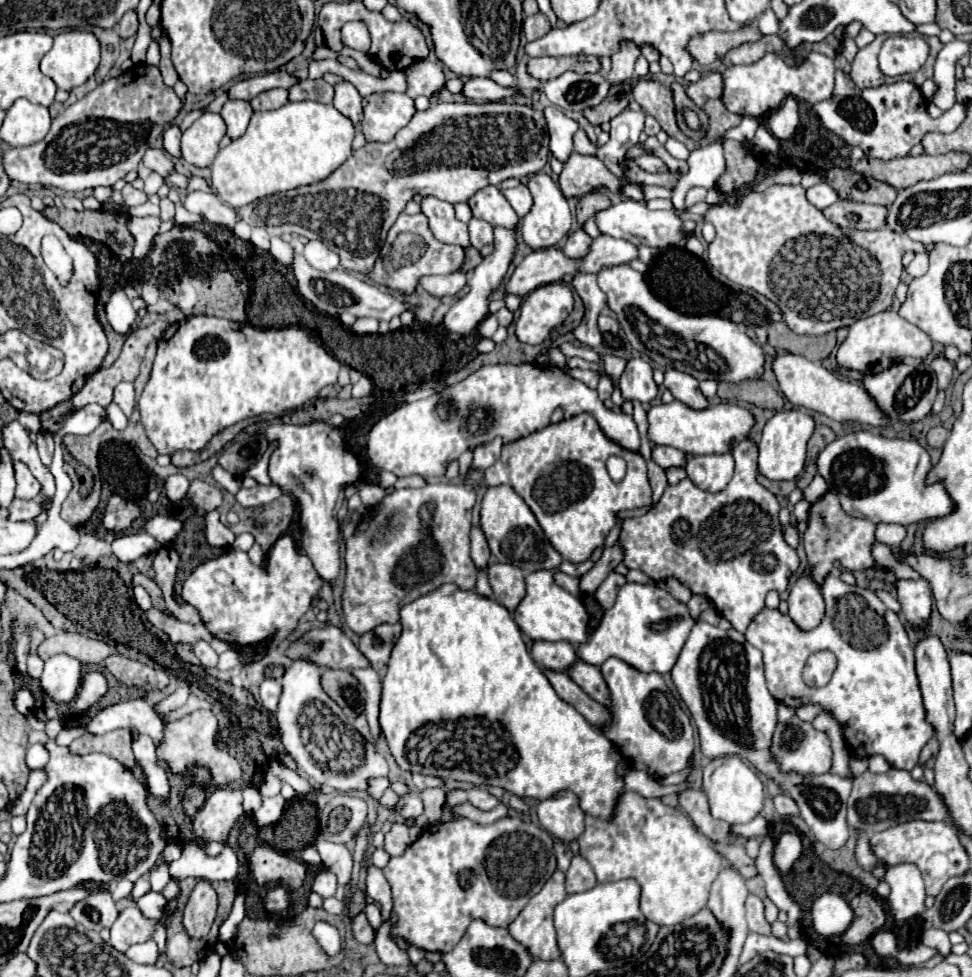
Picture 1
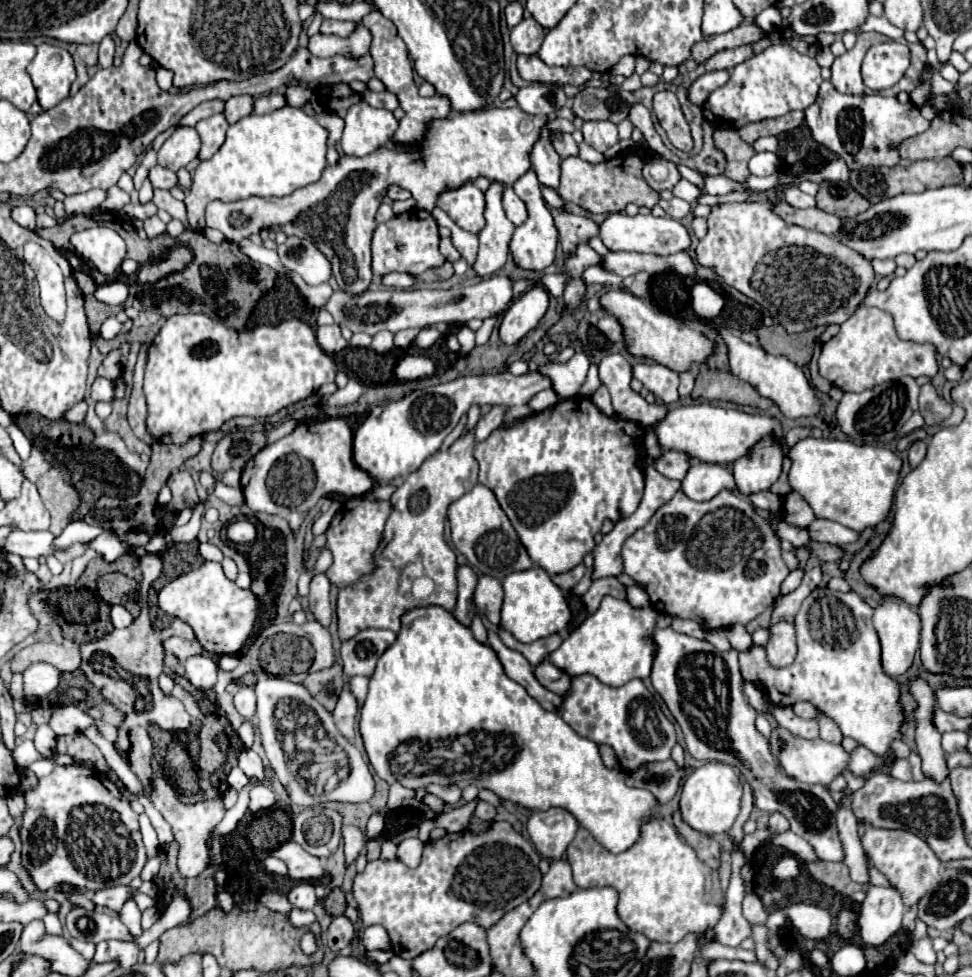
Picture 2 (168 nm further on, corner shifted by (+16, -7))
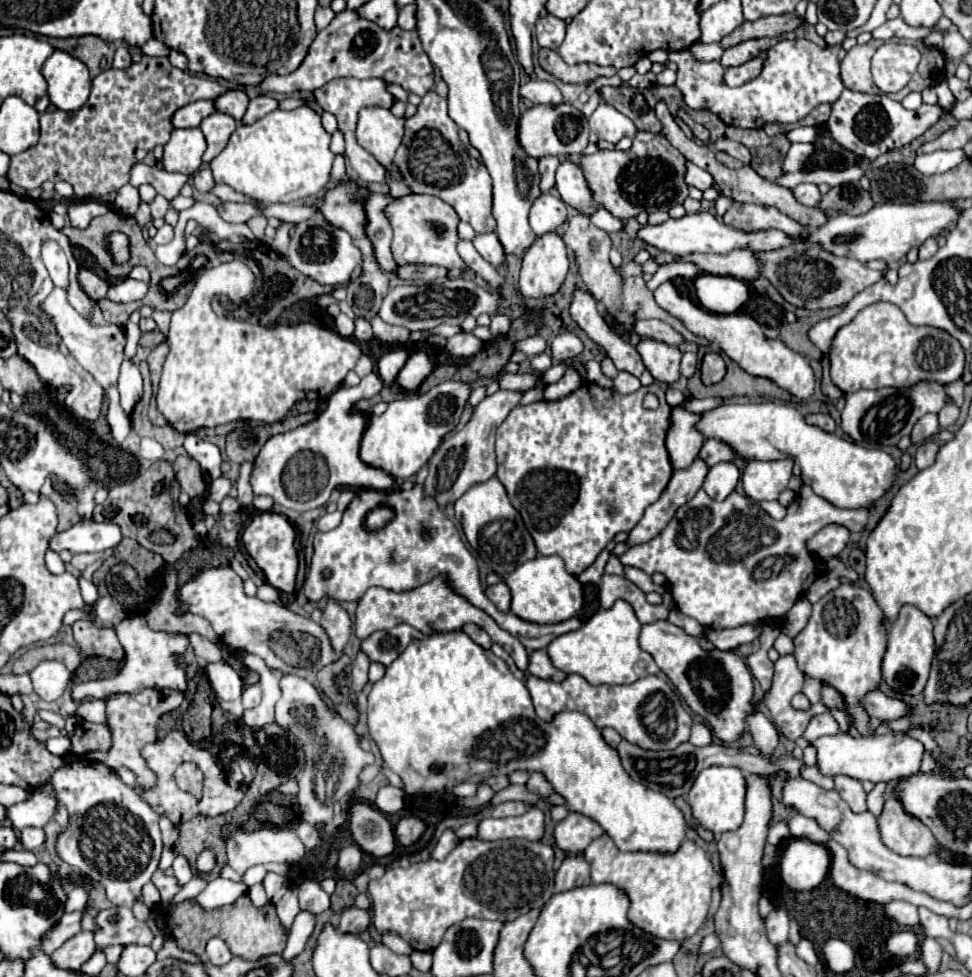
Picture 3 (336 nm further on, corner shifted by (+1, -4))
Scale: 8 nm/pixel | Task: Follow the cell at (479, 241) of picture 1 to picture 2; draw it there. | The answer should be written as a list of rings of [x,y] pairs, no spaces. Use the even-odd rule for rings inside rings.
[[[450,225],[450,231],[452,231],[452,243],[454,247],[460,251],[460,255],[468,261],[468,265],[474,263],[476,259],[476,247],[478,247],[478,235],[476,233],[470,233],[470,231],[464,231],[462,227],[458,225]]]

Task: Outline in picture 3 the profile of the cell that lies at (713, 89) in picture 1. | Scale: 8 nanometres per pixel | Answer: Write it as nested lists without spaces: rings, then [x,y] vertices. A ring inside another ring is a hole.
[[[757,56],[755,60],[749,60],[747,64],[741,64],[741,66],[735,66],[735,68],[727,68],[725,70],[725,82],[729,86],[741,86],[741,84],[757,78],[761,68],[763,68],[763,58]]]

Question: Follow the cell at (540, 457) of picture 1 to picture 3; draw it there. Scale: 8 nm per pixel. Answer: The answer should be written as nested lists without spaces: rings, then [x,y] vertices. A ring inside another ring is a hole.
[[[585,382],[583,386],[579,386],[575,392],[571,392],[565,398],[539,400],[539,402],[533,402],[533,404],[519,404],[519,406],[515,406],[511,410],[507,420],[497,430],[497,464],[499,464],[497,478],[505,486],[513,508],[519,510],[519,514],[521,514],[521,518],[525,522],[525,528],[533,536],[537,552],[541,556],[559,554],[563,558],[563,562],[565,562],[567,572],[573,574],[573,576],[579,576],[585,568],[589,568],[595,562],[599,552],[607,546],[609,540],[615,538],[617,532],[629,532],[641,520],[645,508],[659,500],[659,496],[667,488],[667,484],[671,480],[671,474],[673,474],[673,466],[669,462],[669,454],[667,454],[667,448],[665,448],[665,436],[667,436],[667,430],[669,430],[669,418],[671,418],[671,406],[665,402],[665,390],[661,388],[659,382],[653,382],[647,388],[641,386],[633,394],[619,394],[613,386],[611,388],[601,388],[601,386],[593,384],[593,382]],[[647,392],[657,394],[657,398],[659,398],[659,408],[657,410],[645,410],[643,408],[643,396]]]

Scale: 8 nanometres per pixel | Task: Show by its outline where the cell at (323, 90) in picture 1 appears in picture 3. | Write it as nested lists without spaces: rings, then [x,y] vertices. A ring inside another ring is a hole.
[[[257,96],[257,98],[251,98],[249,100],[249,106],[247,106],[247,112],[245,116],[241,118],[241,124],[253,124],[257,122],[259,118],[263,118],[265,114],[277,110],[277,102],[269,96]]]

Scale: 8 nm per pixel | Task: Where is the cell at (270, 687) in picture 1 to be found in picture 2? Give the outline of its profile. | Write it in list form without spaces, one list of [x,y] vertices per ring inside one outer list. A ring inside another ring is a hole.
[[[240,687],[240,691],[234,697],[234,705],[240,711],[240,715],[244,715],[246,719],[252,719],[254,711],[256,711],[256,693],[254,693],[254,687]]]

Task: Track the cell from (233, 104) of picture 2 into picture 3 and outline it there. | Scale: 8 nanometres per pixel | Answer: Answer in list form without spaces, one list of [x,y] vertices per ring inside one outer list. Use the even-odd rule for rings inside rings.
[[[227,90],[225,94],[217,96],[213,100],[215,104],[215,110],[217,112],[223,112],[223,114],[229,114],[233,116],[235,120],[241,120],[243,118],[243,112],[247,110],[247,104],[249,104],[249,98],[243,90]]]

